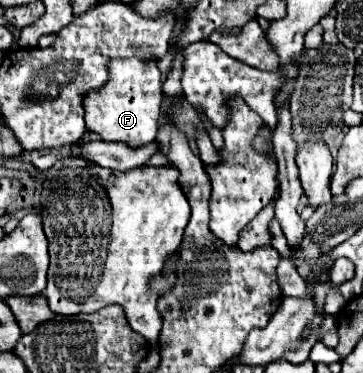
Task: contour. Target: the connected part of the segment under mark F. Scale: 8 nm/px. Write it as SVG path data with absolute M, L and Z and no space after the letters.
M139 58L109 60L109 80L91 92L83 94L85 126L105 142L123 142L129 148L141 148L155 142L157 120L161 114L161 72L155 62Z

